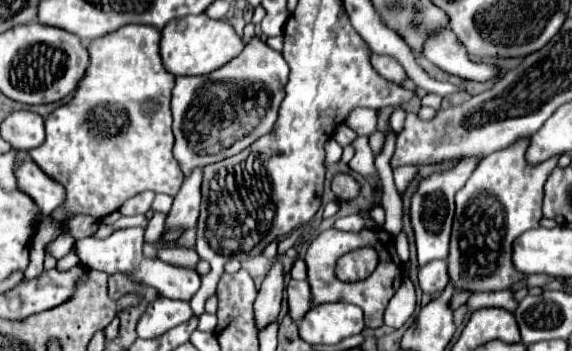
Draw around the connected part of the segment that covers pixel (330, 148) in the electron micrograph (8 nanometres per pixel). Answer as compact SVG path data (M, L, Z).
M329 139L325 143L325 167L331 165L331 163L337 163L341 159L341 147L337 145L337 141Z

